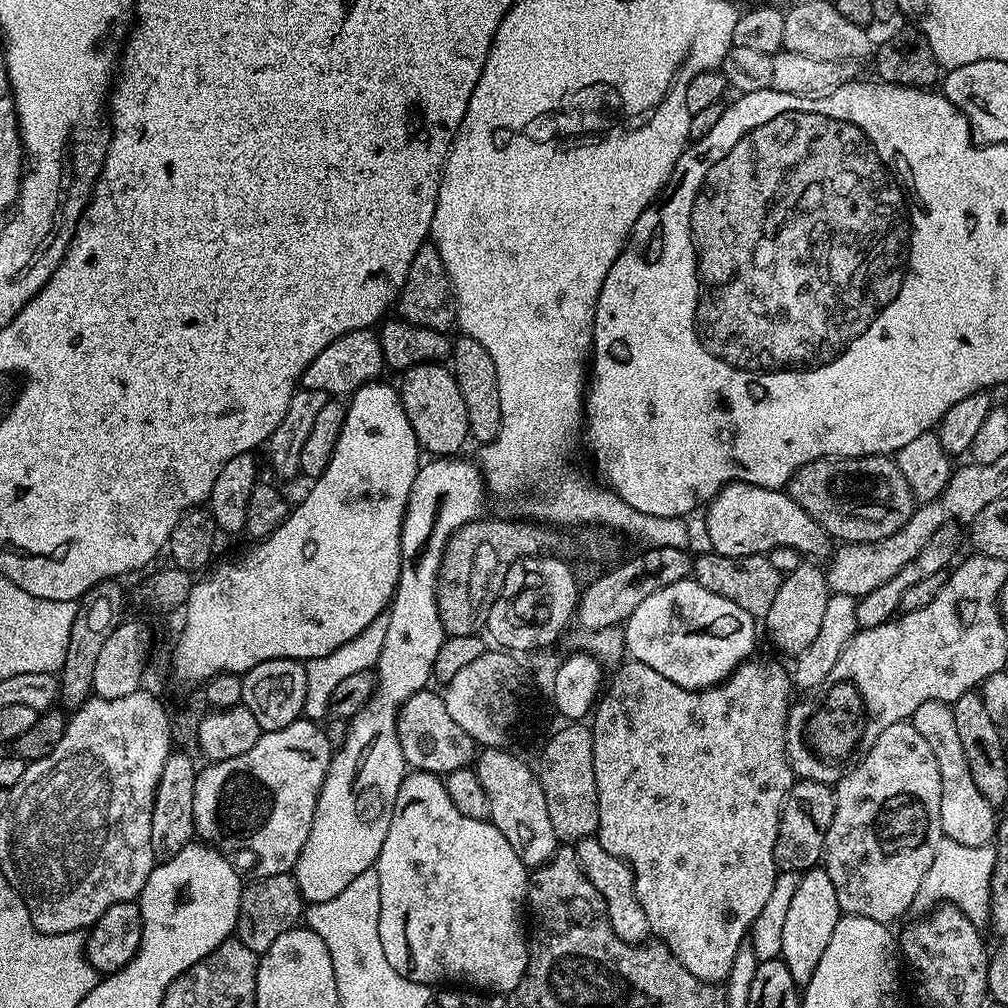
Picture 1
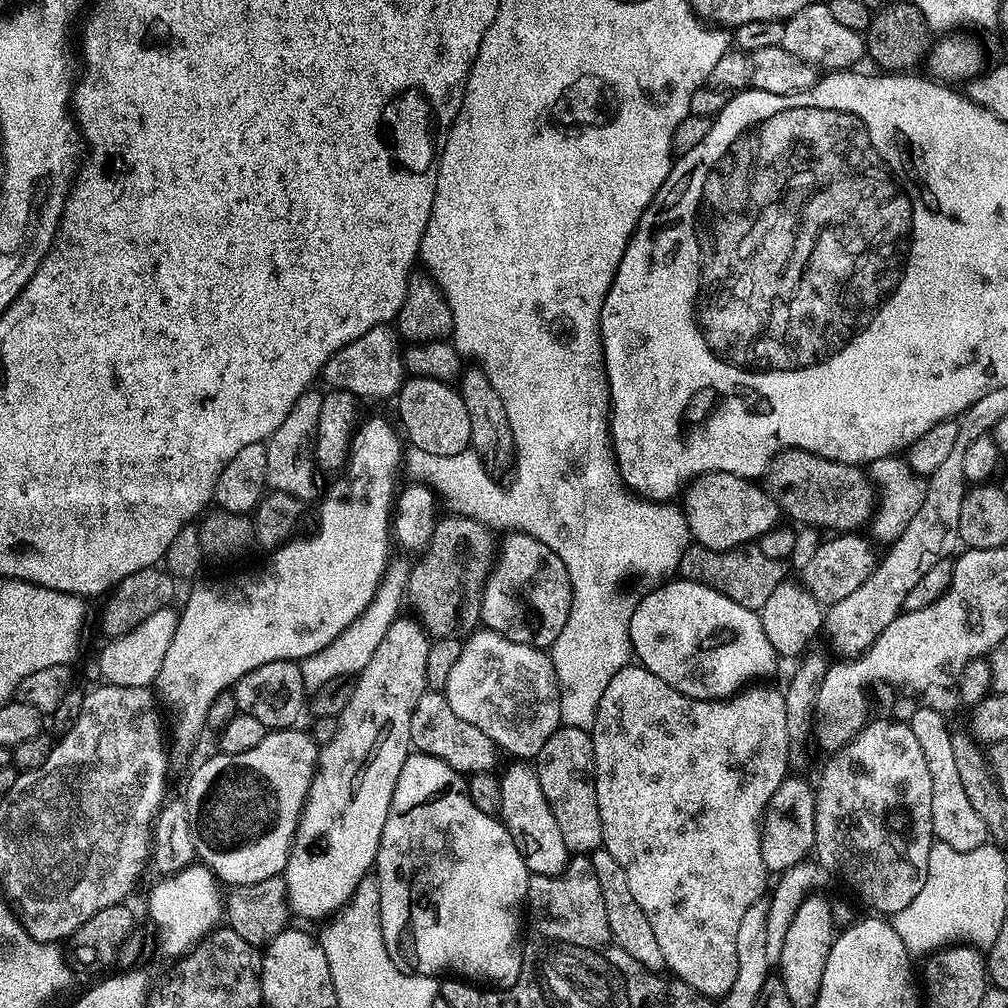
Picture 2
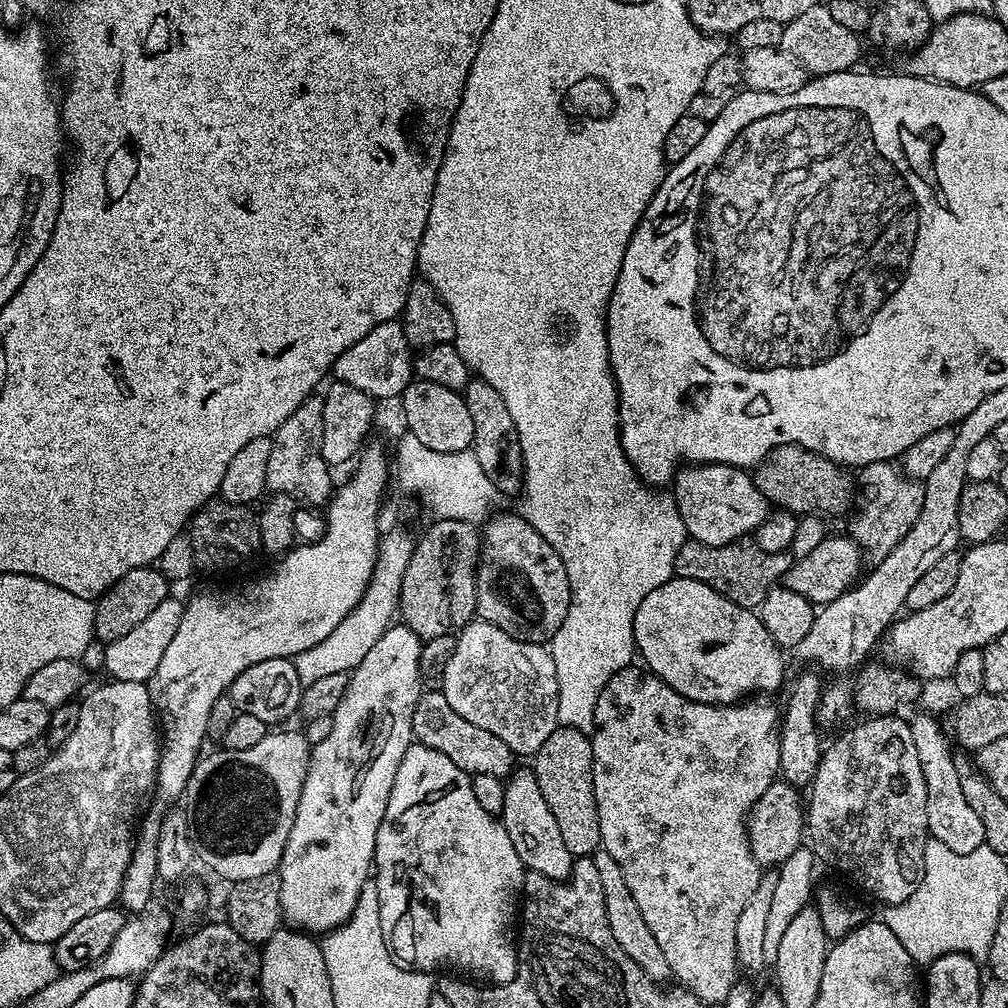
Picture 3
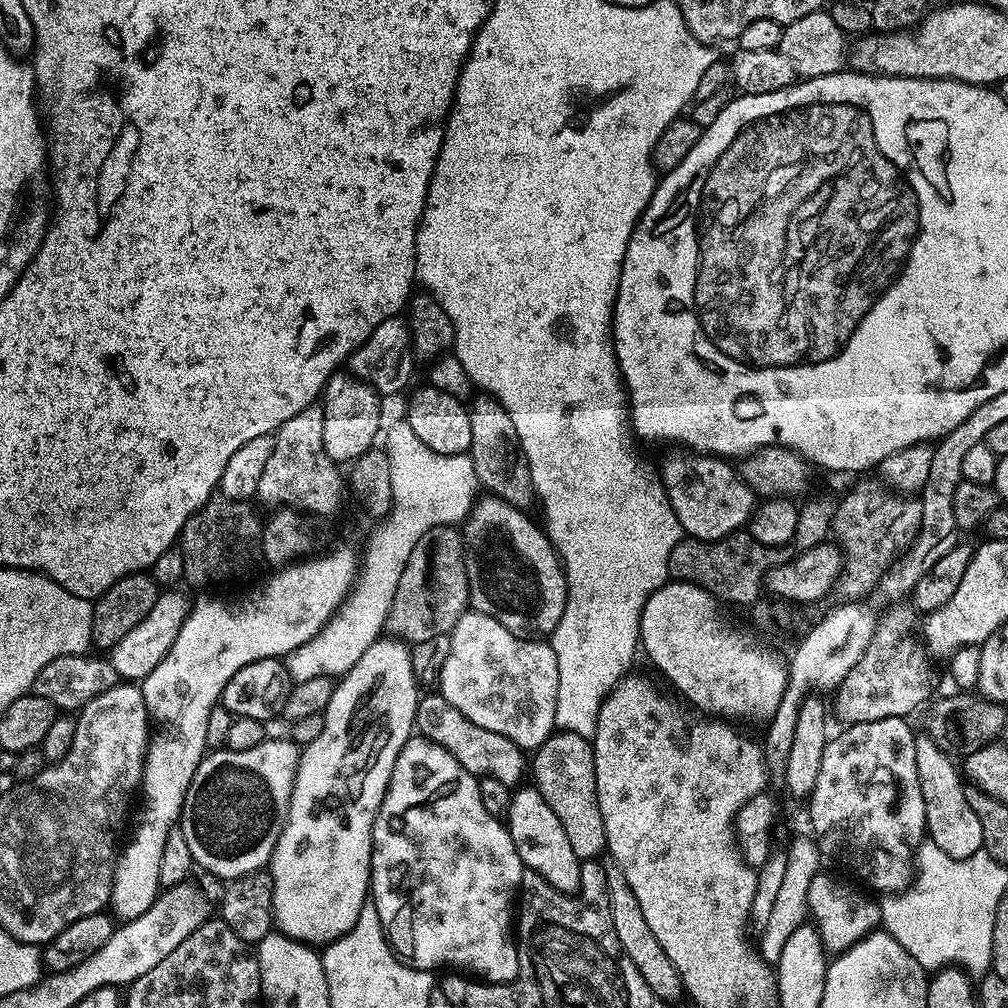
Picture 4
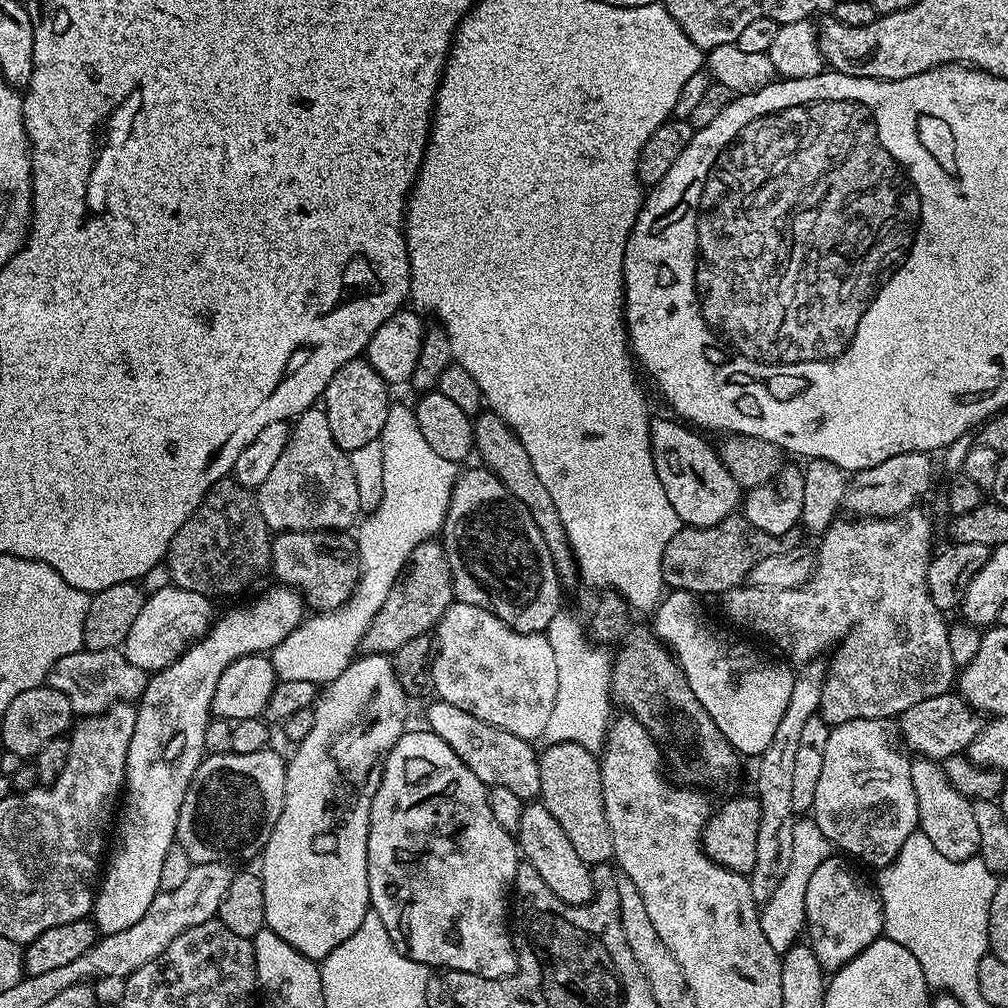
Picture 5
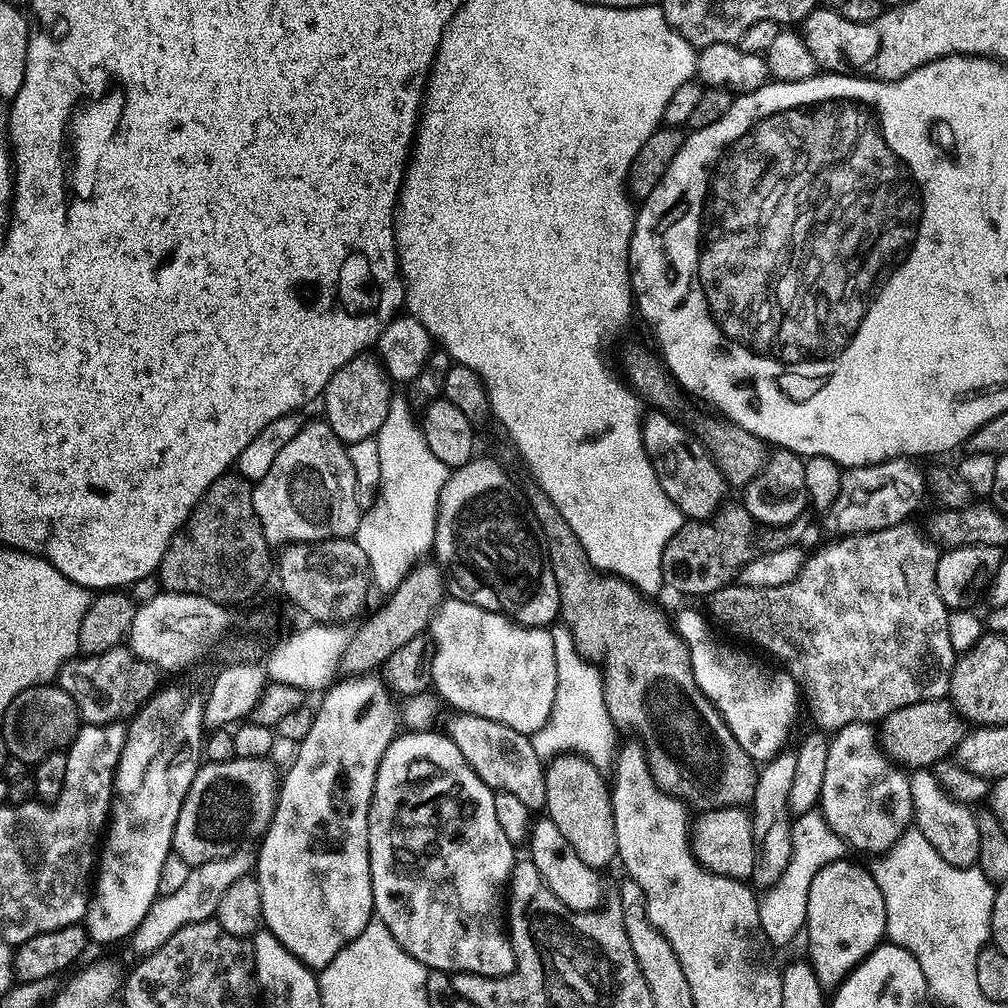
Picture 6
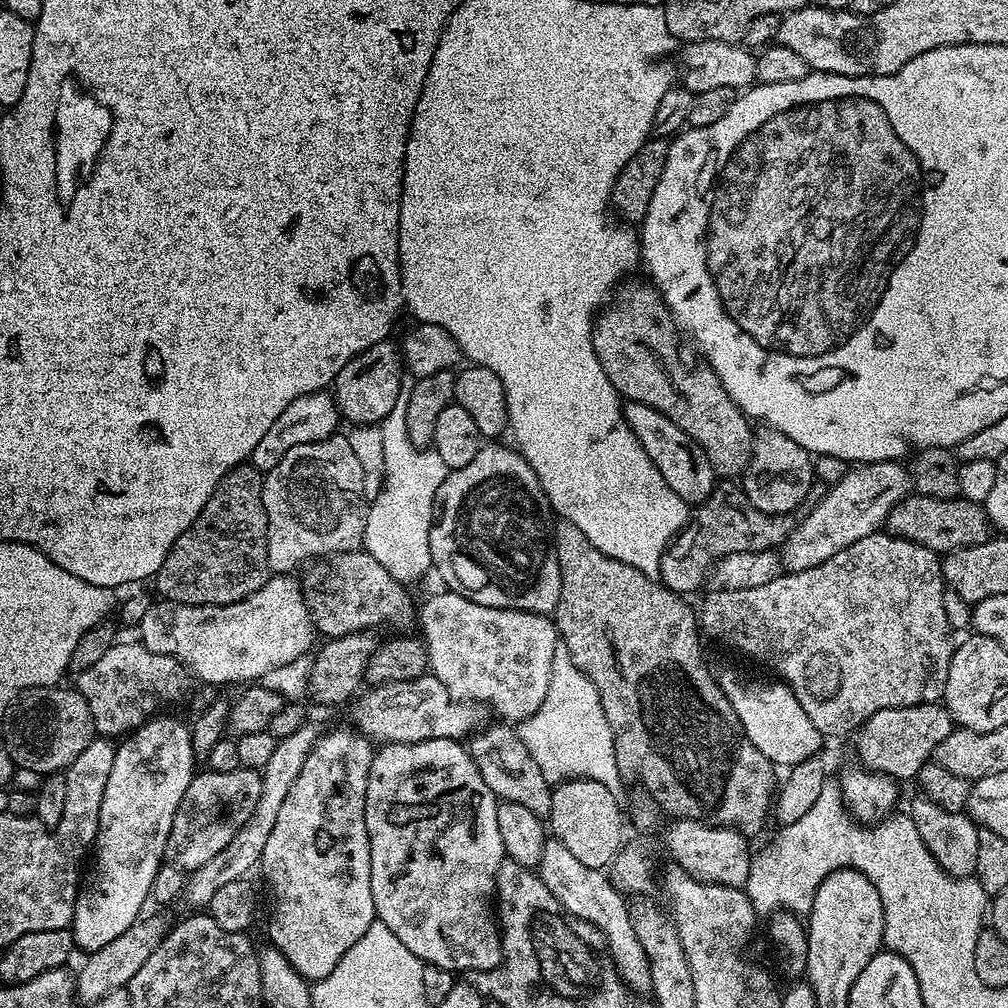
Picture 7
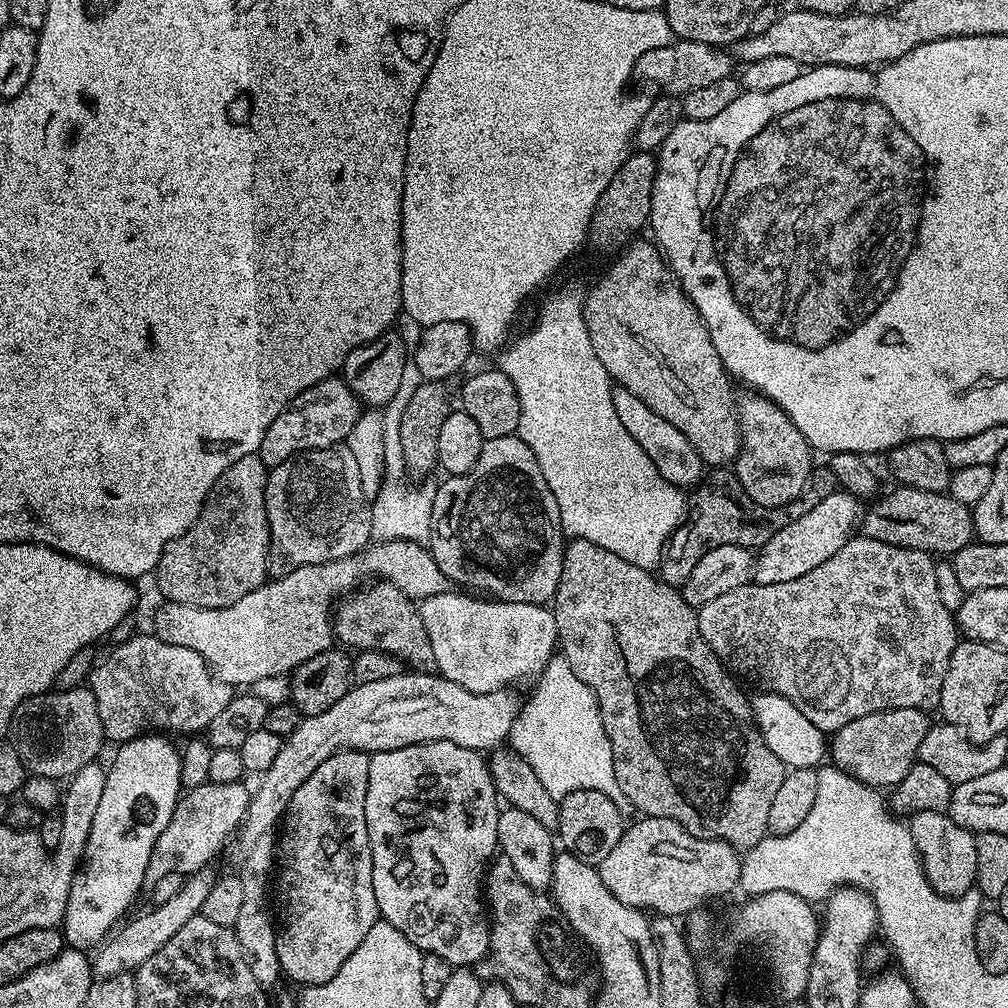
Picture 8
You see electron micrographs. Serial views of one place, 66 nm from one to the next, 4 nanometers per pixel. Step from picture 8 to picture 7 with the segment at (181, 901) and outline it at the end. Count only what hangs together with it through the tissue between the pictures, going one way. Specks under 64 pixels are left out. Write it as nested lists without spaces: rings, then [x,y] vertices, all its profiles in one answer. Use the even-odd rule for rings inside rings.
[[[145,915],[139,920],[135,920],[126,930],[126,934],[118,934],[114,942],[107,946],[102,946],[102,950],[87,953],[84,965],[81,966],[80,972],[75,973],[76,977],[76,1000],[84,1003],[84,1006],[91,1006],[98,1002],[106,994],[110,994],[119,988],[127,989],[130,978],[138,974],[138,969],[146,963],[146,958],[158,950],[160,943],[168,936],[170,920],[164,916]]]

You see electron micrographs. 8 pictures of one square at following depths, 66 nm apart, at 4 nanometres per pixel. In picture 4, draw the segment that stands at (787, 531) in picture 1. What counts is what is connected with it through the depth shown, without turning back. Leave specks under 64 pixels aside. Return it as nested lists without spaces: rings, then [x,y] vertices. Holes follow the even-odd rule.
[[[695,450],[680,451],[684,452],[672,452],[665,458],[664,465],[659,465],[658,475],[664,482],[668,501],[678,518],[681,533],[687,534],[693,540],[720,540],[741,531],[751,521],[758,500],[740,479],[739,471],[733,465],[731,468],[727,459],[715,454],[701,454]]]

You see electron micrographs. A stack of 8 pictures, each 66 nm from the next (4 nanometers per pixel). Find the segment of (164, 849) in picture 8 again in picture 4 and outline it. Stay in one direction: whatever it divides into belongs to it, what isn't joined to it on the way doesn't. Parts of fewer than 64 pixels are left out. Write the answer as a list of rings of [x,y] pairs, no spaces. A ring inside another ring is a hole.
[[[265,738],[250,750],[212,750],[205,755],[186,790],[178,821],[178,831],[186,838],[192,863],[197,869],[205,868],[206,871],[221,876],[221,881],[227,882],[251,872],[259,872],[271,861],[274,846],[288,817],[301,751],[301,746],[292,739]]]

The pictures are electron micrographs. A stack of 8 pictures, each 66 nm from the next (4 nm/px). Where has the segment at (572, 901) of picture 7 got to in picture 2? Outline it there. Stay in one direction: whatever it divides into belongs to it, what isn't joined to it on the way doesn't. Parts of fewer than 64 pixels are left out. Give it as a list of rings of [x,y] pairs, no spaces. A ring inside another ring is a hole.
[[[512,762],[504,773],[499,773],[498,781],[500,788],[499,819],[506,826],[510,838],[514,838],[514,846],[518,846],[518,854],[522,854],[529,873],[534,876],[559,876],[569,862],[570,853],[566,842],[562,842],[562,833],[558,831],[558,822],[554,822],[554,814],[546,802],[546,794],[542,794],[542,786],[538,782],[535,767],[528,762]]]

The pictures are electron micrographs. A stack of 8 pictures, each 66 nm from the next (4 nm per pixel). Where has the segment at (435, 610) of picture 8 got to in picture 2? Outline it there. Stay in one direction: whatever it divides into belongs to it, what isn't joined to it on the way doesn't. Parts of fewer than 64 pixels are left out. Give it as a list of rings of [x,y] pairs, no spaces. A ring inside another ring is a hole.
[[[476,630],[469,636],[472,637],[463,641],[462,654],[450,669],[450,678],[444,687],[450,710],[462,722],[478,726],[501,753],[509,752],[512,758],[531,761],[546,746],[546,738],[562,726],[562,693],[556,682],[552,657],[539,648],[510,642],[497,632]]]

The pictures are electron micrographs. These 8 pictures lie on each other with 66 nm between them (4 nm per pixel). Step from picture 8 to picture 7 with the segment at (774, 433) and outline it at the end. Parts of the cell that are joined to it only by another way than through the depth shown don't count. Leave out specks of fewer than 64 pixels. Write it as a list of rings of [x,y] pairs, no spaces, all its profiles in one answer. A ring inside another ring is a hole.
[[[761,427],[755,433],[752,442],[752,457],[742,473],[742,487],[746,498],[750,498],[750,502],[755,508],[771,516],[781,516],[787,512],[795,513],[796,507],[808,500],[808,492],[813,486],[813,459],[813,453],[798,446],[798,442],[794,442],[794,438],[786,438],[786,434],[782,434],[776,428]]]

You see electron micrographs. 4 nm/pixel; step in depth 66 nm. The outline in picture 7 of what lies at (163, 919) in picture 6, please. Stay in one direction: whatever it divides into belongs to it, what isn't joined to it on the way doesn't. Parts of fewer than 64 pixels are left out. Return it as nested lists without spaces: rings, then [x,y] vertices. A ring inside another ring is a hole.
[[[307,722],[289,737],[277,739],[274,754],[262,770],[262,795],[258,798],[258,806],[254,810],[254,814],[250,816],[246,826],[242,826],[242,830],[238,830],[238,834],[234,834],[230,846],[226,846],[226,850],[214,854],[214,858],[210,858],[210,862],[206,862],[206,866],[202,866],[197,872],[193,872],[187,877],[182,900],[192,907],[189,909],[207,909],[210,898],[214,898],[214,894],[221,886],[226,886],[235,880],[245,879],[249,875],[248,871],[259,865],[262,850],[266,850],[266,838],[270,838],[270,830],[274,830],[274,821],[278,819],[278,810],[282,810],[282,802],[286,802],[286,794],[290,794],[290,786],[294,786],[294,780],[298,778],[298,774],[302,774],[302,766],[312,753],[317,739],[318,731],[316,732],[312,722]]]

